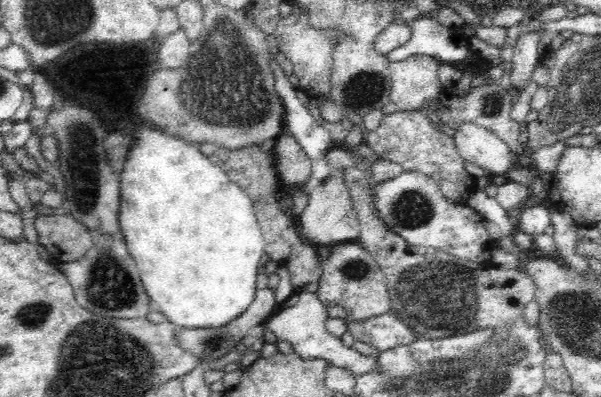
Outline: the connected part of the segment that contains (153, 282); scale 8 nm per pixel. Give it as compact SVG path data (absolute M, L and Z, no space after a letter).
M137 125L131 129L131 137L133 137L133 145L131 145L131 155L125 163L125 169L121 171L123 175L123 187L121 187L121 209L119 209L119 227L121 227L121 237L125 239L127 247L129 247L129 255L135 259L137 269L139 269L139 277L145 285L145 291L151 299L151 309L163 313L163 317L175 325L177 329L219 329L225 325L231 325L231 321L237 321L237 317L243 317L243 313L251 307L251 303L257 297L257 275L263 271L259 261L261 257L267 253L267 243L265 237L261 233L261 227L257 223L255 211L249 203L249 199L243 195L243 191L235 185L231 185L231 181L227 181L227 173L223 173L223 169L215 169L215 165L211 165L211 161L207 161L203 157L203 153L199 153L197 147L167 135L163 131L151 129L145 125Z

